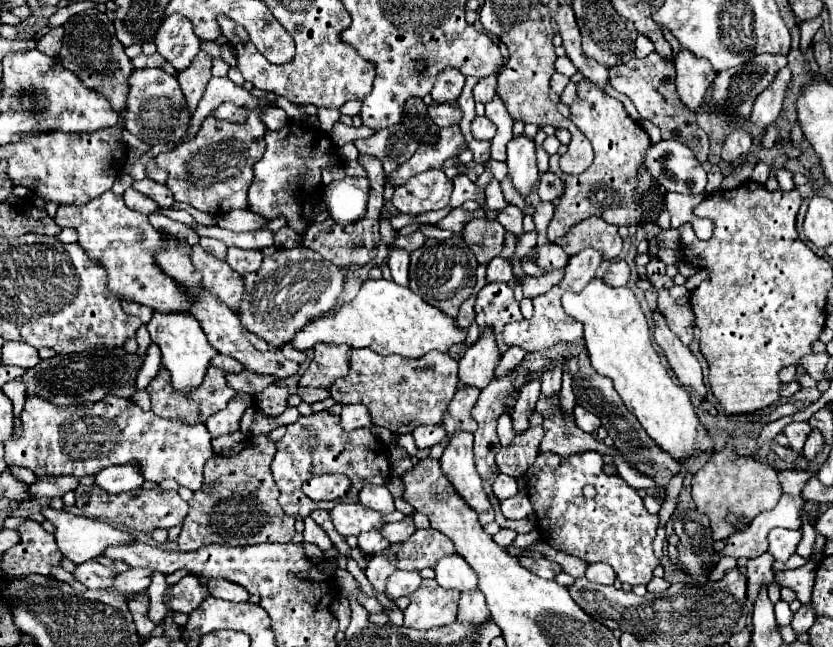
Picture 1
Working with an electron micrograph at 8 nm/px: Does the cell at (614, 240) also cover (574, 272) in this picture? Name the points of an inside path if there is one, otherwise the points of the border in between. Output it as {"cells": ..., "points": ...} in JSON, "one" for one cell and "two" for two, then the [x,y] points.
{"cells":"two","points":[[570,257],[574,256],[575,254],[578,254],[579,252],[581,252],[581,250],[592,248],[598,250],[601,253],[602,261]]}

